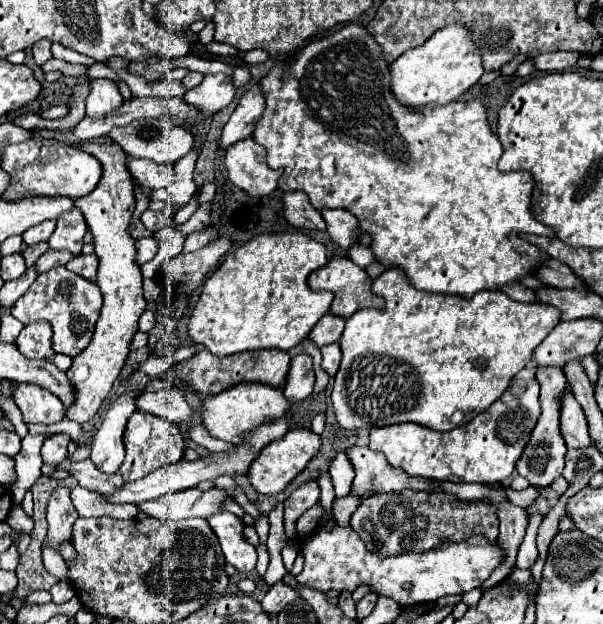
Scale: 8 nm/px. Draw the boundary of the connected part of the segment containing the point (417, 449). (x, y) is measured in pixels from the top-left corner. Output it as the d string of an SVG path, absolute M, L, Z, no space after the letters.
M534 367L522 369L522 373L518 373L518 377L514 377L514 381L510 383L510 389L506 389L506 393L498 401L494 401L494 405L490 405L490 409L482 411L482 415L476 415L462 427L446 433L426 429L418 423L376 427L370 431L370 449L382 451L392 467L402 469L412 477L452 483L506 481L514 471L514 465L538 421L540 389L534 373Z

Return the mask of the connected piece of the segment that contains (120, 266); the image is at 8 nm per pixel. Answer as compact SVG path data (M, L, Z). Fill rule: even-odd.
M114 141L82 143L78 149L90 153L102 165L102 177L96 189L84 197L74 199L74 205L84 213L88 229L94 235L96 255L100 259L96 285L100 287L102 297L104 297L94 337L90 345L78 357L74 357L74 363L66 373L72 385L76 387L76 401L70 407L66 417L76 423L86 423L98 413L100 403L110 393L112 383L116 381L116 377L120 375L120 369L126 363L126 357L130 353L130 341L134 333L138 331L138 319L146 309L146 301L142 297L142 273L140 273L140 267L134 263L134 257L136 257L134 239L126 231L130 225L134 205L136 205L134 183L126 169L126 153L122 153L122 149L114 145Z

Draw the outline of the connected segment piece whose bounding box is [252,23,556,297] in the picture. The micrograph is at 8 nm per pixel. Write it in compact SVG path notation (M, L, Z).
M348 23L326 37L310 41L306 47L302 47L294 55L294 61L292 59L278 61L274 67L270 67L266 75L260 77L258 87L266 99L266 107L264 107L260 121L254 127L252 137L258 145L266 147L268 167L282 169L282 177L278 179L278 189L284 193L304 191L312 207L316 207L318 211L324 207L340 207L340 209L350 211L358 219L360 229L372 237L370 249L374 257L386 267L400 267L406 273L410 285L414 285L416 289L430 291L430 293L450 293L450 295L472 297L476 291L482 291L482 289L496 289L498 285L518 283L522 275L532 273L542 259L548 259L548 255L538 251L538 247L518 237L518 231L546 235L546 237L554 237L556 233L552 229L544 229L544 225L534 221L530 213L530 197L532 197L532 187L534 187L532 175L528 171L500 173L496 169L498 159L502 157L502 145L490 129L484 105L480 101L466 101L466 103L454 101L448 105L426 105L426 107L416 107L416 109L402 105L390 89L390 65L382 59L380 45L374 41L374 37L366 31L364 25Z

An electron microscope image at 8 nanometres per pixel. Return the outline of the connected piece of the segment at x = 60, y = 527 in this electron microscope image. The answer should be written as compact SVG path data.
M56 487L47 506L48 530L43 546L60 549L62 541L70 541L70 529L72 529L76 517L78 517L78 513L72 505L70 489Z

